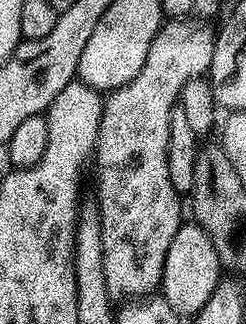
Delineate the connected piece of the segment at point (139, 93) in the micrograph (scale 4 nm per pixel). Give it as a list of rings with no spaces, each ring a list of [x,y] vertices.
[[[169,19],[155,35],[147,52],[146,65],[135,79],[119,86],[104,98],[103,119],[99,127],[95,166],[97,194],[103,231],[103,275],[107,275],[107,291],[114,302],[124,303],[156,294],[161,287],[163,267],[167,263],[167,247],[175,239],[175,231],[183,224],[182,194],[171,187],[167,172],[167,143],[171,127],[171,111],[178,108],[183,87],[196,77],[205,77],[215,55],[217,33],[205,19]]]

